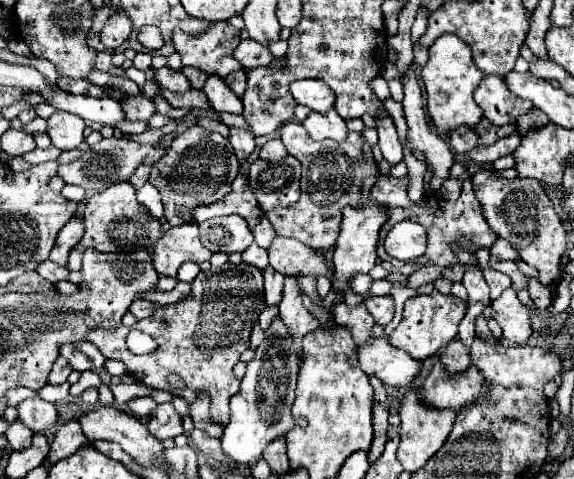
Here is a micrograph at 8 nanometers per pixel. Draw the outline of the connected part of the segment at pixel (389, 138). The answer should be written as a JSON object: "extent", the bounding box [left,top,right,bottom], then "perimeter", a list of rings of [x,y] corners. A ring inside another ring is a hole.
{"extent":[377,113,403,167],"perimeter":[[[381,113],[381,117],[377,119],[377,131],[379,131],[379,149],[381,149],[383,157],[387,159],[387,163],[391,167],[401,163],[403,161],[403,147],[397,137],[395,123],[387,113]]]}

